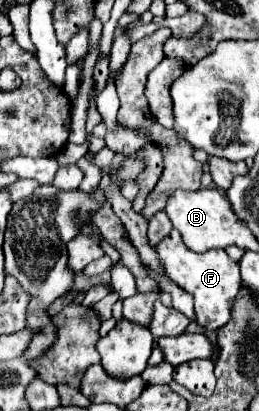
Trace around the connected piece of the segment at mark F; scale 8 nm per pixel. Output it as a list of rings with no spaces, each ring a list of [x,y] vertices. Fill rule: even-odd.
[[[175,229],[157,245],[157,253],[169,279],[195,297],[195,321],[207,331],[221,329],[231,319],[233,303],[241,291],[239,265],[231,261],[223,249],[213,249],[207,253],[195,253],[187,249],[181,233],[177,233]]]

